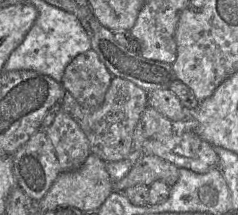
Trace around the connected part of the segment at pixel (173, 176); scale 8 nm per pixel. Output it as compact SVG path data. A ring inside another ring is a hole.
M143 155L137 159L129 173L113 184L113 191L124 193L136 185L149 186L162 181L170 188L179 178L179 168L167 160L152 155Z

